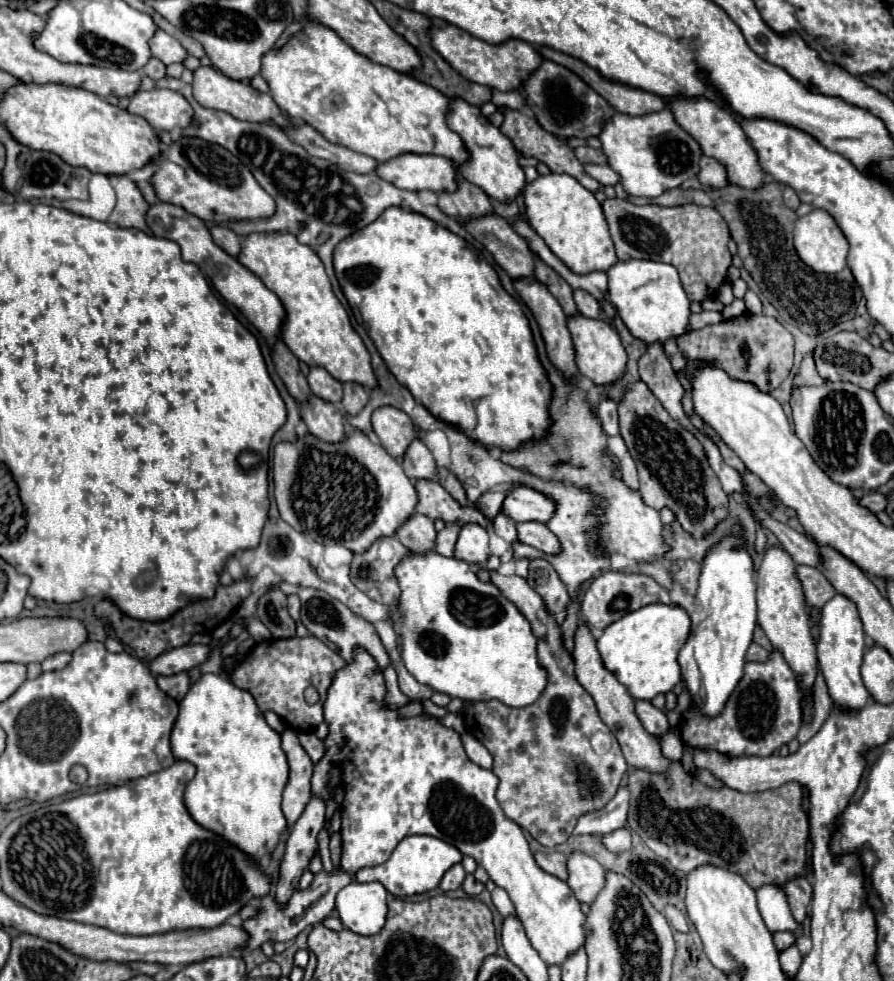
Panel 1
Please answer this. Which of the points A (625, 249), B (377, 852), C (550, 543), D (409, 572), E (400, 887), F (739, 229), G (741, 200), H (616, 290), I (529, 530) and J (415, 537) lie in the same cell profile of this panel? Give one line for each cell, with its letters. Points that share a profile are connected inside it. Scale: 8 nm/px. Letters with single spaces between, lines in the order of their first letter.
A
B
C I
D
E
F G
H
J

